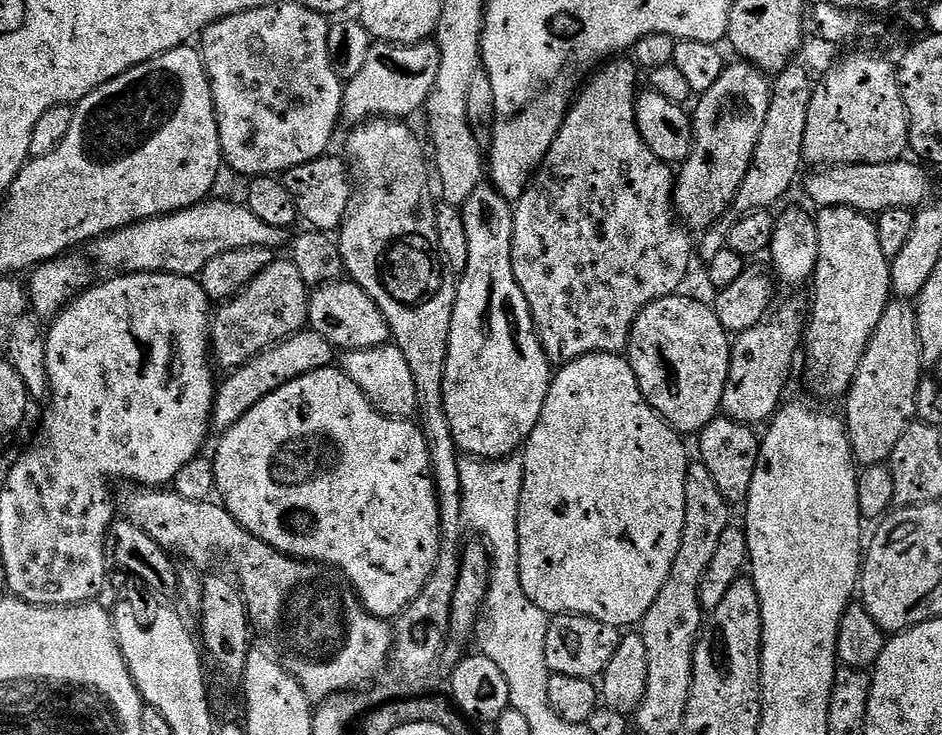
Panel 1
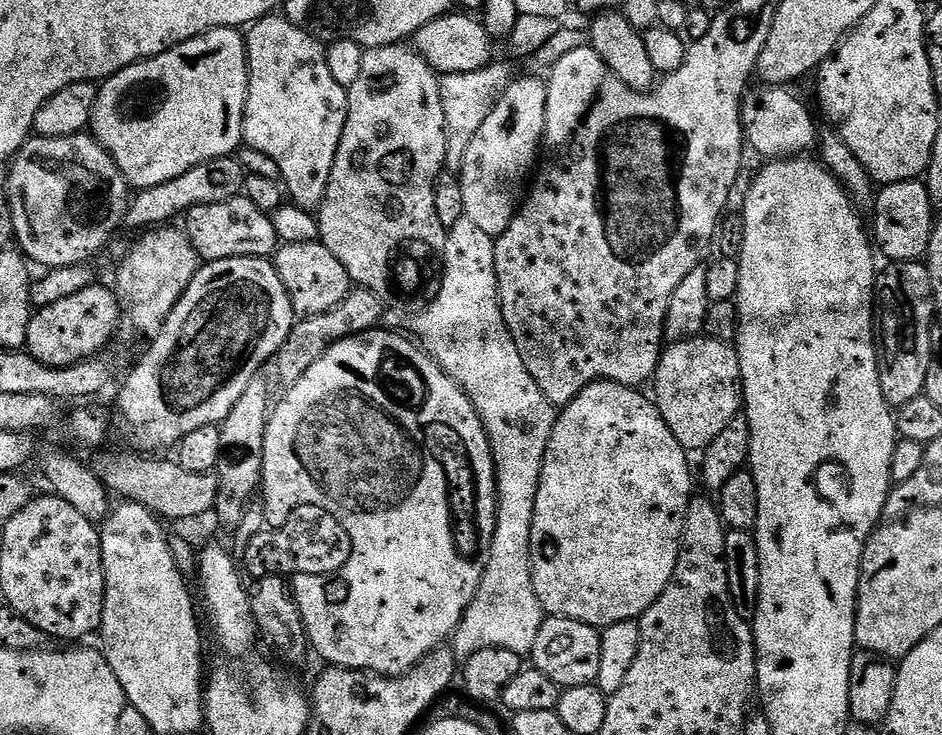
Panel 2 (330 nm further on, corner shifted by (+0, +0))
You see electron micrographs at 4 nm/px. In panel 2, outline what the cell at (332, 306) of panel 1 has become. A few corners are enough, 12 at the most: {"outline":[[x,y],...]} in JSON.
{"outline":[[322,243],[279,245],[276,272],[297,317],[339,306],[354,288]]}

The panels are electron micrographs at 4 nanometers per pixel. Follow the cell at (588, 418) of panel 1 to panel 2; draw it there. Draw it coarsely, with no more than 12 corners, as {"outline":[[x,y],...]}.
{"outline":[[597,382],[548,439],[548,616],[639,621],[672,581],[689,453]]}

